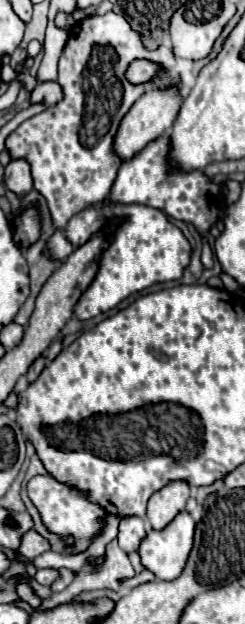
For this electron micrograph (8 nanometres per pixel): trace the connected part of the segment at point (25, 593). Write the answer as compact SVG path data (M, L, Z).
M18 584L18 596L20 596L24 602L28 602L32 608L38 608L38 606L40 606L40 598L30 590L28 584Z

